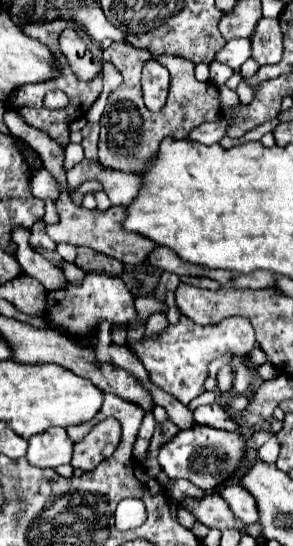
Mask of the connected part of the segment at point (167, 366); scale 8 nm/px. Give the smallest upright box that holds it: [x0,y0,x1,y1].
[128,316,256,406]

